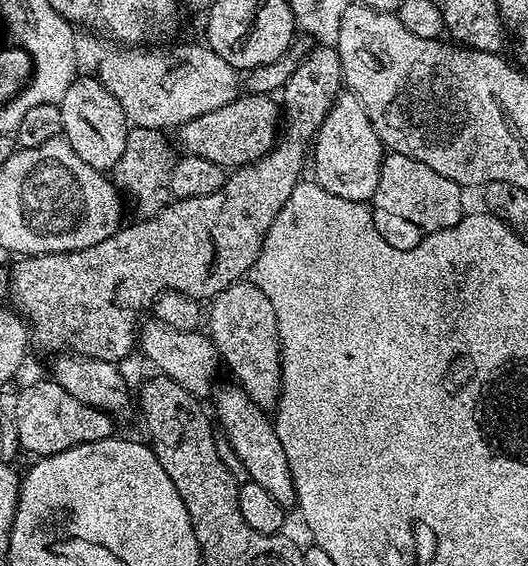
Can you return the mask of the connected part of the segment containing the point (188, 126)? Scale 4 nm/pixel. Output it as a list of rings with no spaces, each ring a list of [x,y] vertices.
[[[243,93],[238,99],[229,101],[229,105],[213,109],[213,113],[201,113],[201,117],[190,119],[177,131],[182,150],[189,155],[205,157],[205,161],[213,161],[224,169],[255,163],[275,146],[281,131],[281,107],[273,100],[271,95]]]

